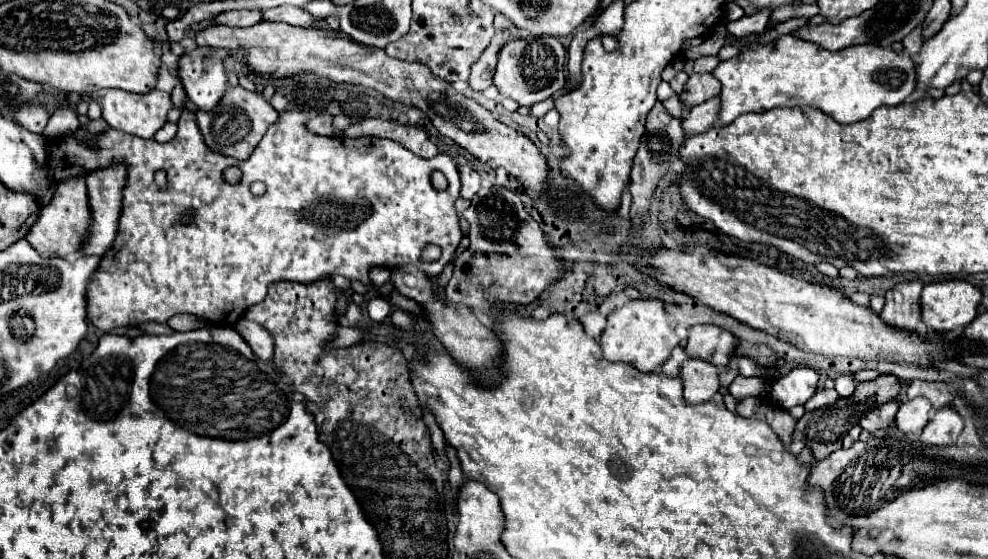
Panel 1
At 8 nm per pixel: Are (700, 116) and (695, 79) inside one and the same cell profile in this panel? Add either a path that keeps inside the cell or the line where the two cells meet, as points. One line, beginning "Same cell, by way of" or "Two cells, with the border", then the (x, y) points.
Two cells, with the border (690, 111), (691, 109), (694, 109), (696, 106), (699, 106), (700, 104), (706, 102), (706, 100), (710, 101), (712, 98), (719, 97)

